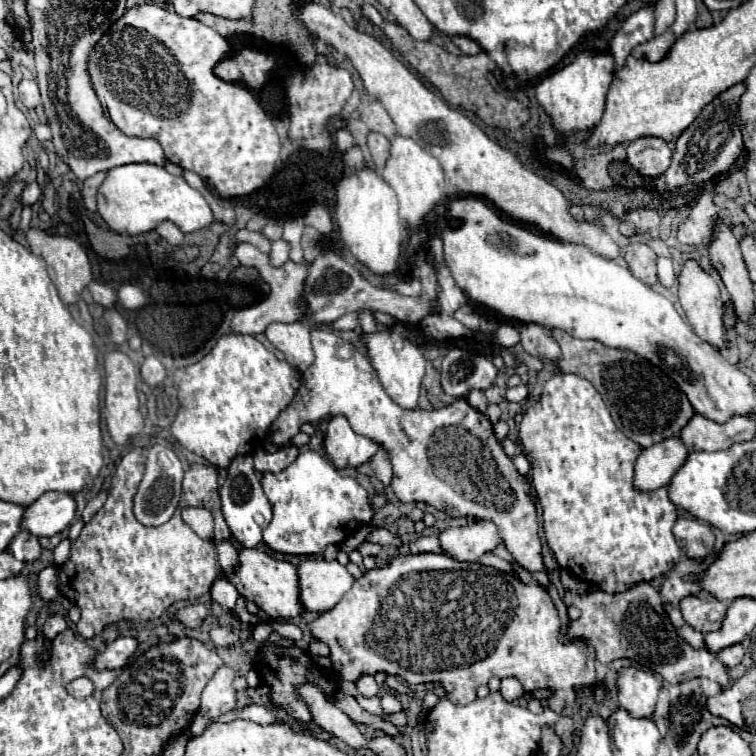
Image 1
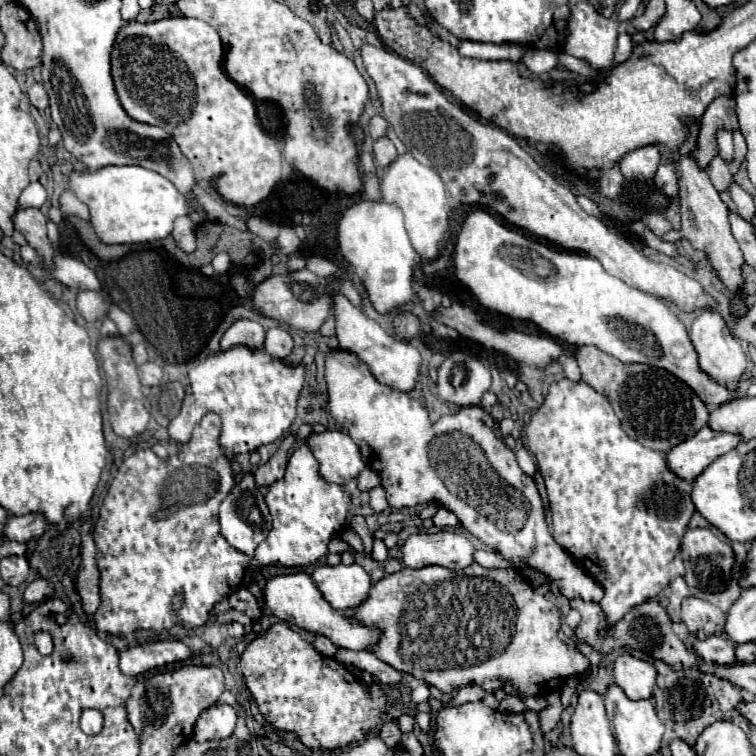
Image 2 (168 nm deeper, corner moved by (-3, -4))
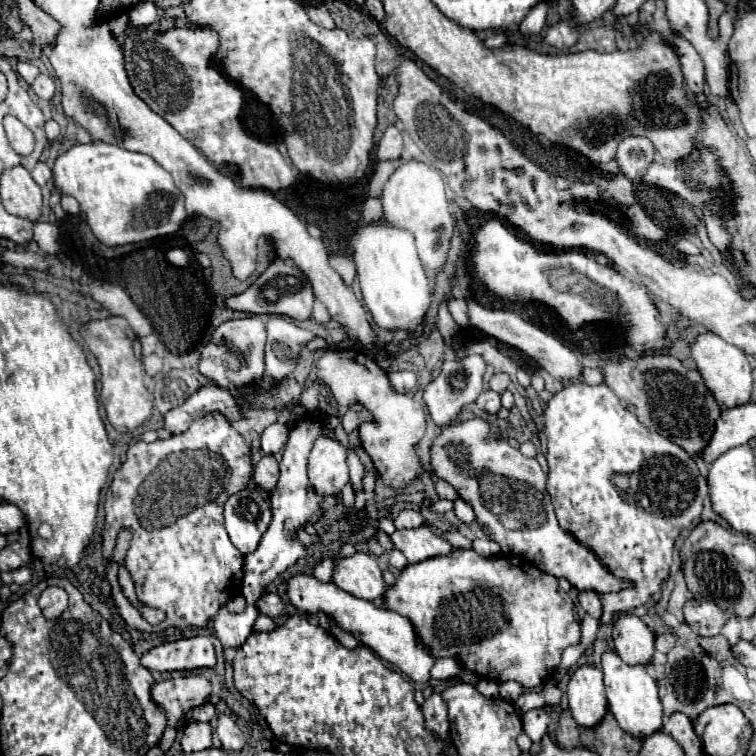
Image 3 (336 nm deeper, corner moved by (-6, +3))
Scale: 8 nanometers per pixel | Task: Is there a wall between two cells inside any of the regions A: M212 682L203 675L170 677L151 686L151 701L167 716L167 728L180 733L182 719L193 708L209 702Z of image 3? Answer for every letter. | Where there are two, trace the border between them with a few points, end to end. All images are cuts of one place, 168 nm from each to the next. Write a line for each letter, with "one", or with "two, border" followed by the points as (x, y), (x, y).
A: one

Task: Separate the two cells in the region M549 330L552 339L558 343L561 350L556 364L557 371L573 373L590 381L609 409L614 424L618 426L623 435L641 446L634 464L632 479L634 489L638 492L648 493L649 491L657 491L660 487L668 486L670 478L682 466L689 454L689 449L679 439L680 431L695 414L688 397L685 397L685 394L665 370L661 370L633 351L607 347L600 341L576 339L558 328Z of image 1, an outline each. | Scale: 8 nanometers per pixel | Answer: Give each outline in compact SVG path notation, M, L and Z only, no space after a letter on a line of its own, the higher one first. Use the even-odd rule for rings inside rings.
M558 328L549 329L560 346L557 371L584 377L600 393L614 424L641 448L651 447L671 437L679 436L695 412L688 397L665 370L636 355L633 351L607 347L595 340L576 339Z
M679 436L641 448L634 464L634 489L648 493L668 486L670 478L682 466L688 454L689 449L680 441Z

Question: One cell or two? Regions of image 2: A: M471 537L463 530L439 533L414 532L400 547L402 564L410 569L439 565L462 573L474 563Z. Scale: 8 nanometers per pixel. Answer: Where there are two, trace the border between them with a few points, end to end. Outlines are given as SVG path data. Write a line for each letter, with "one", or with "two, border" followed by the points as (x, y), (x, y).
A: one

